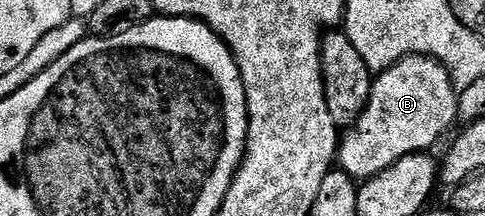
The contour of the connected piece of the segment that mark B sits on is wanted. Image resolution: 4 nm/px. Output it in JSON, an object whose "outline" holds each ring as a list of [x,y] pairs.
{"outline":[[[423,54],[402,58],[395,66],[388,67],[375,77],[364,112],[357,122],[341,135],[337,165],[349,178],[365,180],[375,178],[380,172],[392,168],[392,164],[404,160],[404,156],[433,151],[433,146],[453,128],[454,122],[459,121],[458,96],[459,91],[455,90],[448,72],[436,59],[426,58]]]}

